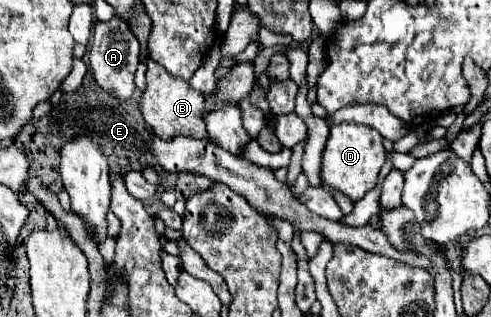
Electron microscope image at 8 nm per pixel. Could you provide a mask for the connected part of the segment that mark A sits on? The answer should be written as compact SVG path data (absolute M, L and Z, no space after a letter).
M114 17L106 23L96 23L94 35L92 35L92 47L90 47L90 65L94 71L94 79L104 87L106 93L114 95L116 99L124 101L130 99L134 93L134 71L138 65L138 55L140 55L140 43L128 23L120 17Z

